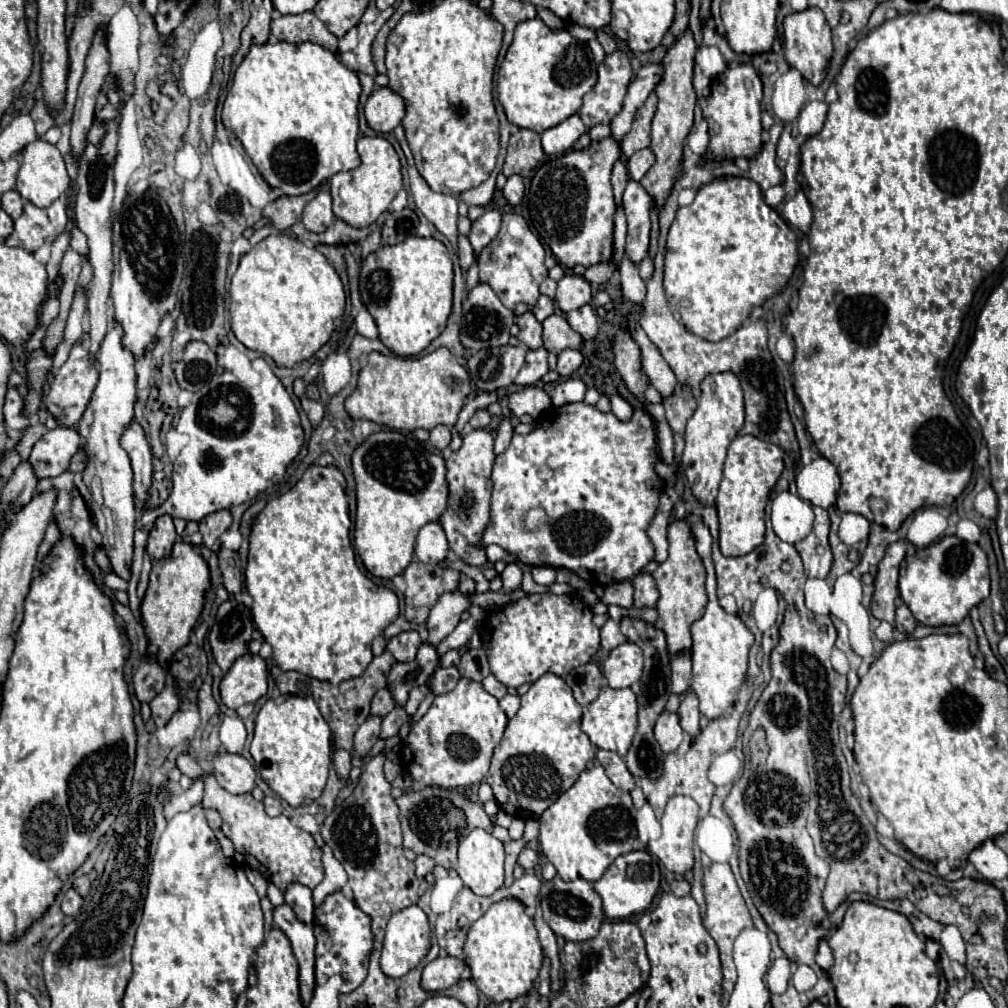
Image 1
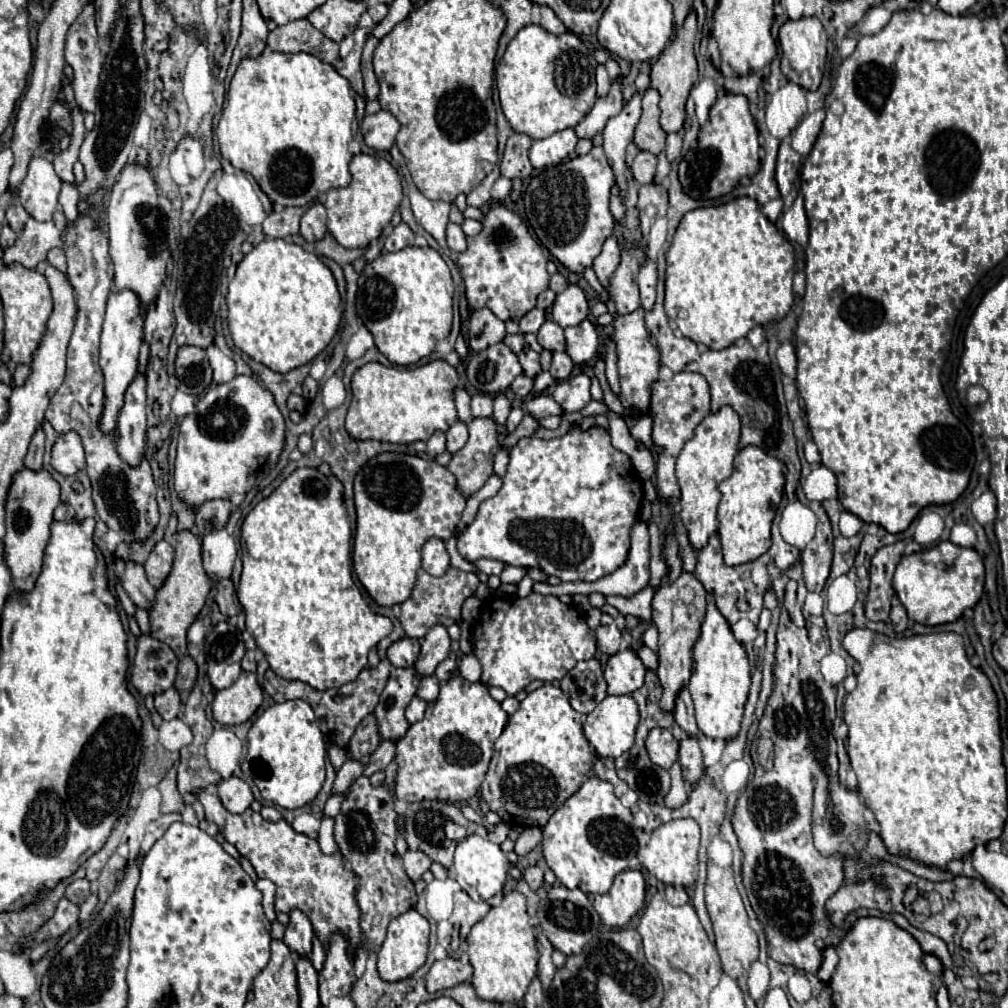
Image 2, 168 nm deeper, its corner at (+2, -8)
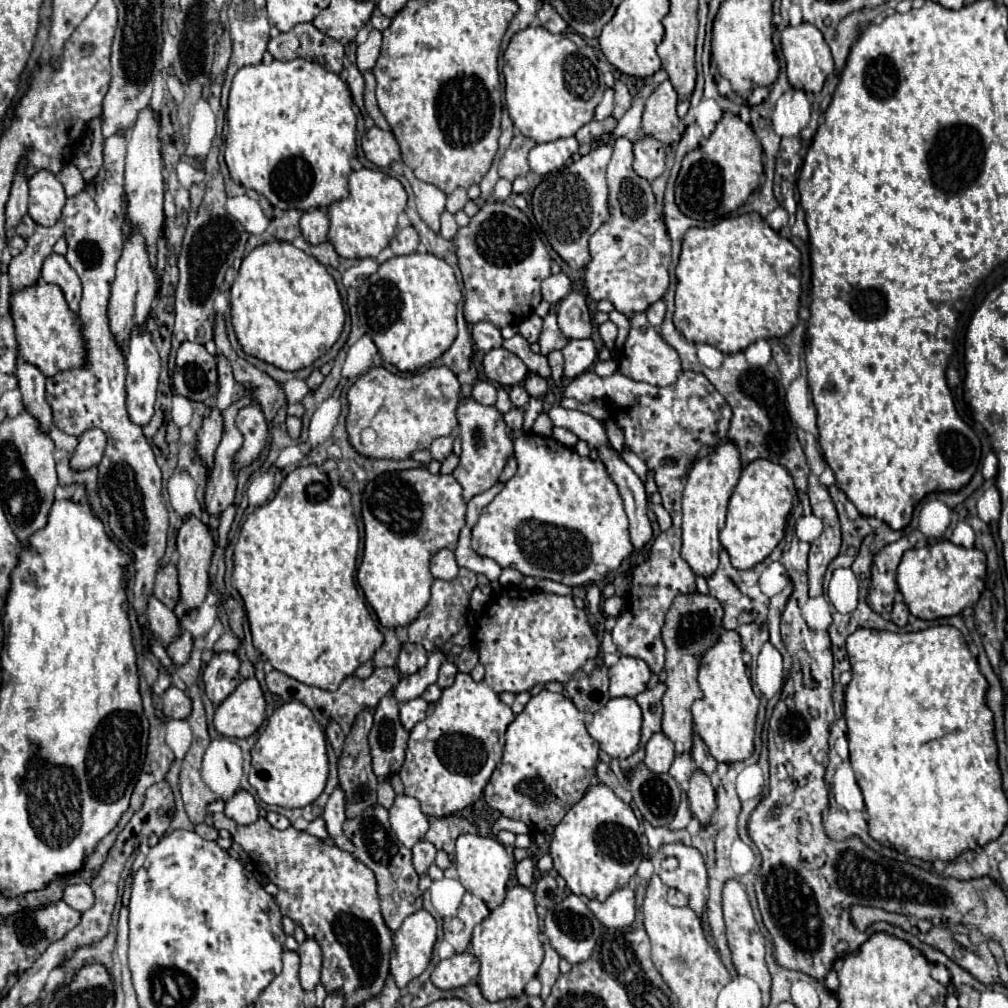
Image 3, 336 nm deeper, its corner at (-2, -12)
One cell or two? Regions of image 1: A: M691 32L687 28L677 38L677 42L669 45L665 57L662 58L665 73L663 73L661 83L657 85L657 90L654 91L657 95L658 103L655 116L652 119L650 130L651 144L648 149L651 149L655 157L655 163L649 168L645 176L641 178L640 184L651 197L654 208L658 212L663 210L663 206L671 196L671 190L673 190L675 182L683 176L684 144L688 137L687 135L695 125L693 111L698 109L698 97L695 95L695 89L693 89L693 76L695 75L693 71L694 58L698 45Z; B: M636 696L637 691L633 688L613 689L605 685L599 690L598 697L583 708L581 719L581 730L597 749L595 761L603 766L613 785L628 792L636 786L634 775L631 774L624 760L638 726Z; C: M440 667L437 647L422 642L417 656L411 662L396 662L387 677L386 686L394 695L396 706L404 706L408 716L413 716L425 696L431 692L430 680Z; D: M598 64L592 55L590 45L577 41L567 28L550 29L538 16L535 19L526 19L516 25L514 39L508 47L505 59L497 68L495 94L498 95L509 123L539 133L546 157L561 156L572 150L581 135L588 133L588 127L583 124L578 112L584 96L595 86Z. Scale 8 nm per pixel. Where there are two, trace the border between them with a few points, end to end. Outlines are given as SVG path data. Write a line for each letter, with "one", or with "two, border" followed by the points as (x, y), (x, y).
A: one
B: two, border (597, 749), (605, 748), (612, 750), (623, 758)
C: two, border (428, 685), (426, 683), (415, 686), (408, 693), (404, 705)
D: two, border (577, 113), (570, 114), (540, 134)

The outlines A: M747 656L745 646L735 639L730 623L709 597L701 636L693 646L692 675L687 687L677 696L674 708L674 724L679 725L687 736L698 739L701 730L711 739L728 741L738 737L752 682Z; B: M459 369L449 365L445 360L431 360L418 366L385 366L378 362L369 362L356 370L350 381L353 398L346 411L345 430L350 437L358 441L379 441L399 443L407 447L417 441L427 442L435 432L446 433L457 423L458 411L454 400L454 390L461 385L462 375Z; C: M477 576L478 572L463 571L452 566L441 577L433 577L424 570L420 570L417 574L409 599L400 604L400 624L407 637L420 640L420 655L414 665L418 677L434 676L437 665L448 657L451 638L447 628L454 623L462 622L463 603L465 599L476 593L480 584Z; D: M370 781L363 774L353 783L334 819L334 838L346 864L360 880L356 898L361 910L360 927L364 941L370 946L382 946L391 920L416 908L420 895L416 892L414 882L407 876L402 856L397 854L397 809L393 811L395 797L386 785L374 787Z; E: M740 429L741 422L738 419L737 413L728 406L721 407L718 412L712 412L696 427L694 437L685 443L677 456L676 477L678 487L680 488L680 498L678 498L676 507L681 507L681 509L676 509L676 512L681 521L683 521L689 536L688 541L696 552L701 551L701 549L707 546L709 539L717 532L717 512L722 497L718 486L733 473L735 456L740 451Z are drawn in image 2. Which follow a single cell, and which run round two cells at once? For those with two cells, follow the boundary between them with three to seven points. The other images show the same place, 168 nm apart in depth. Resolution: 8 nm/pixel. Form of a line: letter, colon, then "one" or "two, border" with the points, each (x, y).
A: two, border (687, 688), (687, 692), (692, 699), (695, 722), (699, 729)
B: one
C: two, border (446, 628), (442, 624), (437, 623), (422, 637), (422, 640)
D: one
E: one

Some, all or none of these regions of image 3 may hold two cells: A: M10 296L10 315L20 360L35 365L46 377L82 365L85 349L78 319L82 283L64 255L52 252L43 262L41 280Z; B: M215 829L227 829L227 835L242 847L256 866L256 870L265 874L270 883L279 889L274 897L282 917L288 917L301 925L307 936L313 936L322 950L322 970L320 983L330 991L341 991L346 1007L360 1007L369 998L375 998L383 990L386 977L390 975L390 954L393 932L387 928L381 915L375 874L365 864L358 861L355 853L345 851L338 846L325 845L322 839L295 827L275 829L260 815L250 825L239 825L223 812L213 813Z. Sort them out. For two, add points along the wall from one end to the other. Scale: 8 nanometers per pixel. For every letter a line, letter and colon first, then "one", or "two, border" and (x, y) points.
A: two, border (41, 280), (55, 284), (62, 291), (68, 308), (77, 314)
B: one

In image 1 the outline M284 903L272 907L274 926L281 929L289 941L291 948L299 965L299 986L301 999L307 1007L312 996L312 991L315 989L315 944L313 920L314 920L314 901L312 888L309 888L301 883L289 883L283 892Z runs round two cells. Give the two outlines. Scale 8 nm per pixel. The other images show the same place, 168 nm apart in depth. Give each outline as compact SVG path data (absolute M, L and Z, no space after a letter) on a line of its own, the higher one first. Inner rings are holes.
M289 883L283 892L283 898L284 903L291 906L300 921L313 926L314 901L312 888L301 883Z
M282 903L272 907L274 926L281 929L289 941L299 965L301 999L307 1007L315 989L315 944L314 929L295 915L291 906Z

